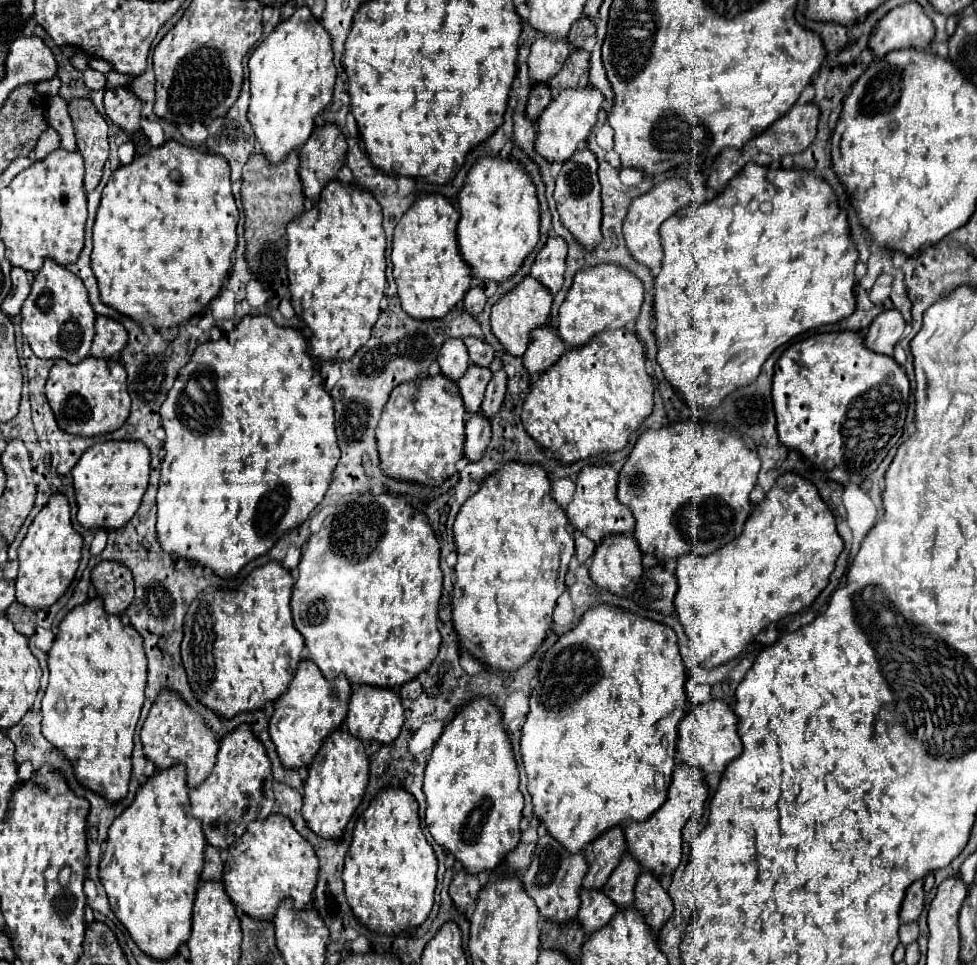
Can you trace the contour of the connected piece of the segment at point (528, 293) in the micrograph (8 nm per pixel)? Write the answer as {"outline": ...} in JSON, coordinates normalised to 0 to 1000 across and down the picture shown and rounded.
{"outline":[[[537,287],[523,304],[519,304],[505,318],[505,322],[503,322],[503,343],[507,345],[507,349],[511,351],[511,355],[517,360],[517,364],[521,368],[535,370],[535,366],[539,362],[539,355],[544,351],[544,343],[550,341],[550,339],[556,339],[560,335],[566,308],[558,299],[560,297],[552,295],[546,287]]]}

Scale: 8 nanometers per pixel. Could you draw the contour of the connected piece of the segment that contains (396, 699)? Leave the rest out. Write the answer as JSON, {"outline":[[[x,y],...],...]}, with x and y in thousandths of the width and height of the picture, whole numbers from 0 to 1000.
{"outline":[[[369,710],[361,716],[359,726],[357,726],[357,741],[355,741],[355,755],[359,762],[365,766],[376,766],[376,768],[388,768],[392,772],[402,770],[410,753],[415,749],[415,735],[410,731],[410,722],[402,718],[400,714],[390,714],[390,712],[376,712]]]}

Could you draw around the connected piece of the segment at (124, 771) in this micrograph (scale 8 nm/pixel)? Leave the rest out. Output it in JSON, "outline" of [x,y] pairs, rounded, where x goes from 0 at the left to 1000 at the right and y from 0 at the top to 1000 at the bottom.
{"outline":[[[101,619],[77,629],[75,633],[71,633],[67,637],[67,641],[60,646],[60,660],[56,662],[52,675],[50,675],[50,710],[42,728],[42,739],[44,739],[44,747],[42,747],[42,758],[46,762],[46,766],[50,770],[54,770],[54,774],[58,774],[75,793],[75,801],[79,805],[79,809],[87,816],[93,818],[99,824],[105,824],[112,832],[120,832],[130,824],[130,816],[132,816],[132,807],[134,807],[134,778],[136,778],[136,762],[138,762],[138,753],[144,741],[144,733],[148,726],[148,699],[150,699],[150,681],[146,675],[146,662],[140,658],[140,654],[136,654],[134,648],[126,648],[124,639],[120,637],[112,637],[105,631],[105,623],[101,623]]]}

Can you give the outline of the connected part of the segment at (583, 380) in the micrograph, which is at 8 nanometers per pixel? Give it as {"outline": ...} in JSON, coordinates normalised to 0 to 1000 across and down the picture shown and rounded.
{"outline":[[[629,341],[611,347],[605,355],[582,362],[562,384],[558,384],[552,395],[544,399],[544,405],[535,418],[535,442],[558,467],[564,467],[566,476],[576,482],[609,474],[613,469],[636,467],[644,453],[658,434],[668,426],[668,395],[660,382],[660,360],[654,349],[644,341]]]}

